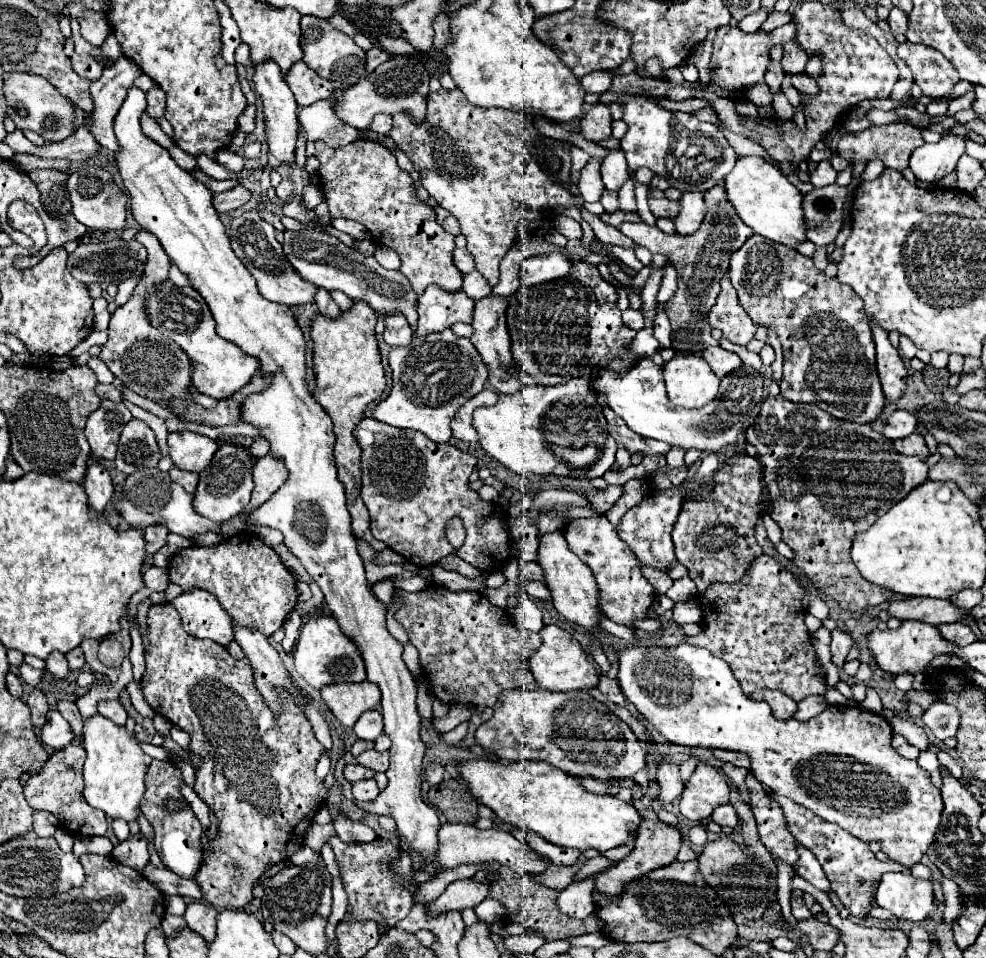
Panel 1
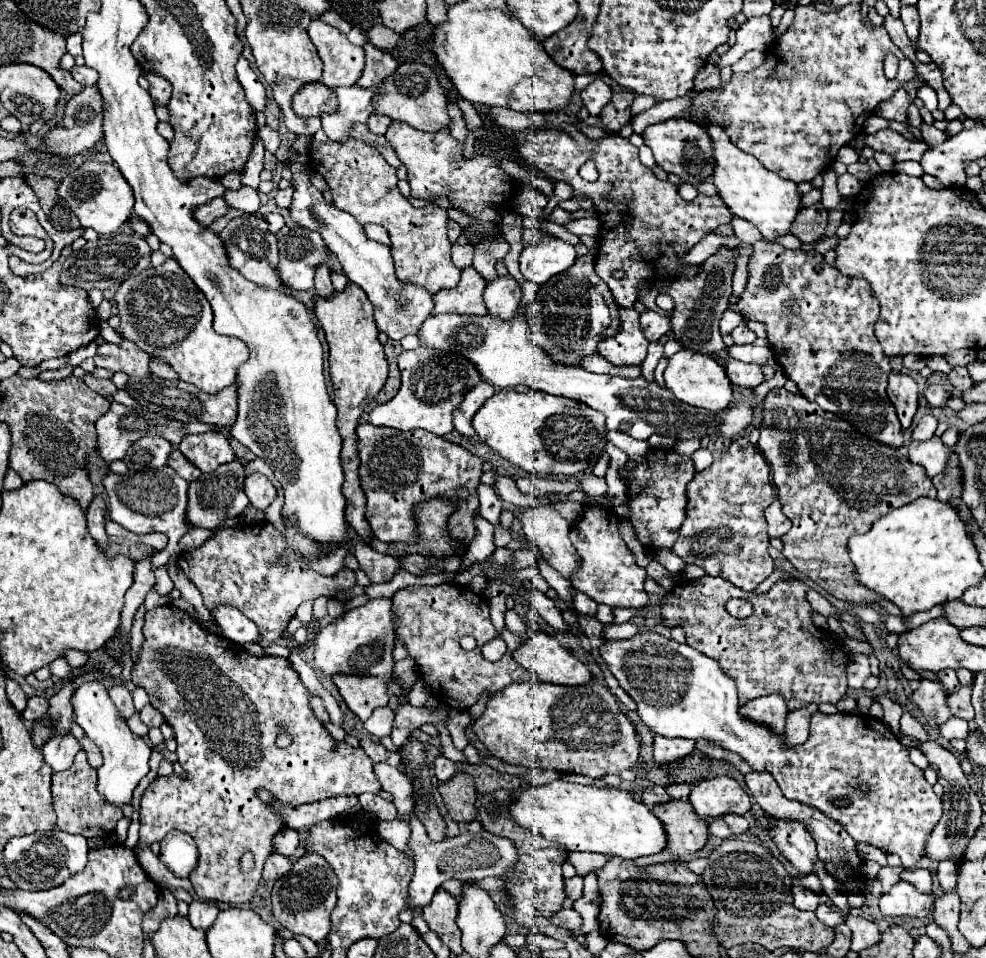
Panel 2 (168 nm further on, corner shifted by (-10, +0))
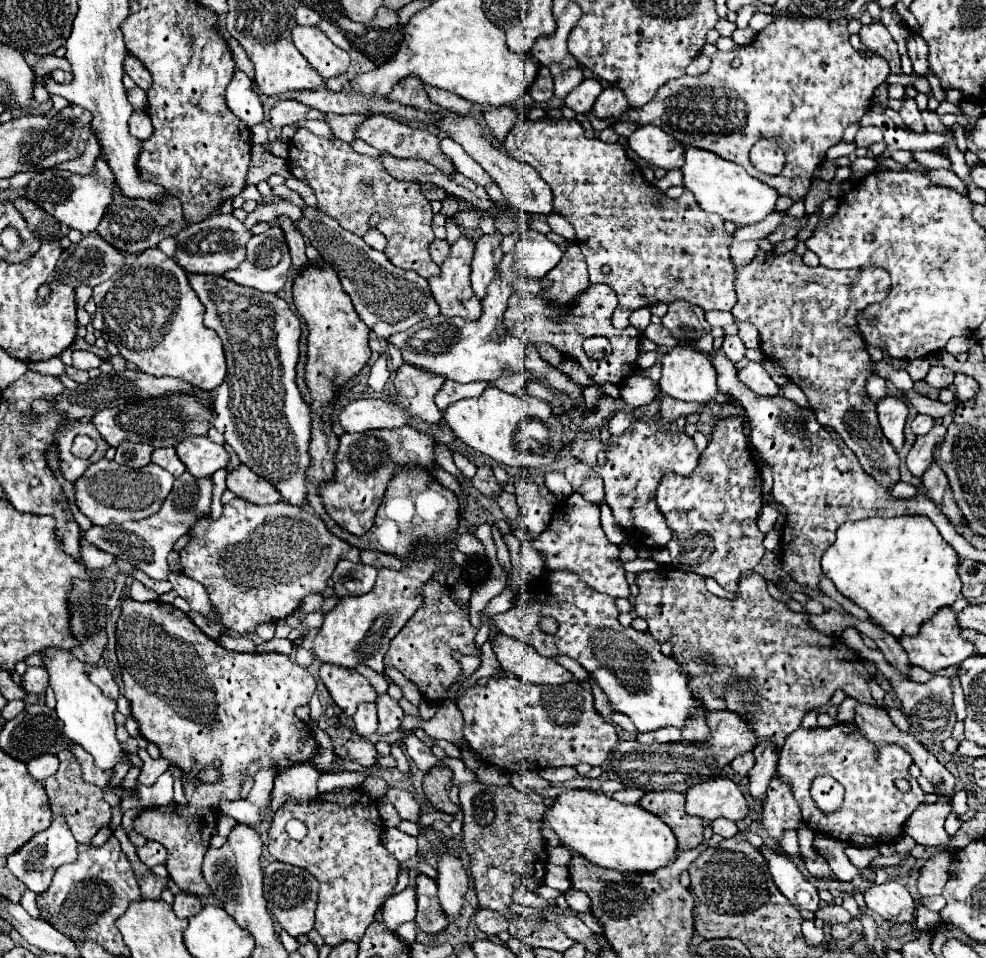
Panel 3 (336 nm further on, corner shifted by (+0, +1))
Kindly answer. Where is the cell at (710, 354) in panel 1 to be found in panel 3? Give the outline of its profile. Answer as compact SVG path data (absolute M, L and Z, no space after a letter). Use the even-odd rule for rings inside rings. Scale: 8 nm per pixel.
M748 363L744 369L738 371L738 379L758 395L778 395L778 385L760 363Z

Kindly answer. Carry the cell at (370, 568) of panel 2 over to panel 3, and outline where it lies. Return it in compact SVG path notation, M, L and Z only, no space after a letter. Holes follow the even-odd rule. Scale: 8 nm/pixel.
M234 499L218 521L204 517L192 527L192 541L182 549L182 571L206 587L226 629L250 635L260 623L294 613L306 595L322 593L340 559L360 563L360 551L332 535L316 513L284 501L254 505Z

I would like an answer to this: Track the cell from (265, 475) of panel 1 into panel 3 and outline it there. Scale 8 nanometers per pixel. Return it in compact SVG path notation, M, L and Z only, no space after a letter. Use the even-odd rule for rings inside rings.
M240 465L238 469L230 471L226 485L236 497L256 505L280 501L280 493L266 479L260 479L256 473L252 473L246 465Z

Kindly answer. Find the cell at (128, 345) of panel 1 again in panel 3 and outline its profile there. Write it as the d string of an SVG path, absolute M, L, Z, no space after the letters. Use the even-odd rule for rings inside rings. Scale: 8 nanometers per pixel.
M74 351L74 367L76 369L92 369L92 367L100 367L104 363L104 359L100 355L96 355L94 351Z

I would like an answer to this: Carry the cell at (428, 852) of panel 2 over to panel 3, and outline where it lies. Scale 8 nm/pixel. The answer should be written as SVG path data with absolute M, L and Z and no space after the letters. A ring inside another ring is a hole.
M408 885L404 891L392 895L382 905L384 925L390 931L396 931L402 923L412 921L416 915L416 887Z

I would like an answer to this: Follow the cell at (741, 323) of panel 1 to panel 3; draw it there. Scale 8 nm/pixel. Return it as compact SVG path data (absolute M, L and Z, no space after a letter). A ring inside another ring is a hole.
M734 335L734 337L724 337L724 345L722 345L722 351L726 353L726 357L730 359L730 361L740 361L742 357L744 357L744 353L746 353L746 347L744 347L744 343L742 343L742 339L738 337L738 335Z

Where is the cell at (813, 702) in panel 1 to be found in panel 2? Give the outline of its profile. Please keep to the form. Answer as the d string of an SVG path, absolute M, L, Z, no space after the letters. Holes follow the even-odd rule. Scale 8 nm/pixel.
M810 704L802 710L794 710L786 718L786 730L784 730L784 746L794 748L798 744L804 744L808 740L810 730L810 716L818 711L817 704Z

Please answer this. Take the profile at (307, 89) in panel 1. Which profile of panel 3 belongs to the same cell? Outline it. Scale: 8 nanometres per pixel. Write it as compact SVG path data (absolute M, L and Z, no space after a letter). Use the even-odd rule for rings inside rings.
M282 99L278 101L272 111L270 111L270 121L276 127L284 127L284 125L294 125L298 121L304 119L318 119L318 121L326 121L326 113L322 111L314 111L312 107L304 107L304 103L296 101L296 99Z

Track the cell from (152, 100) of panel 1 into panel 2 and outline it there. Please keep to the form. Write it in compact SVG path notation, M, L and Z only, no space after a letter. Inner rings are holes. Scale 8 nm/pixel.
M142 72L142 76L150 82L150 96L154 98L154 102L158 104L166 104L172 96L172 86L166 78L154 74L154 72Z

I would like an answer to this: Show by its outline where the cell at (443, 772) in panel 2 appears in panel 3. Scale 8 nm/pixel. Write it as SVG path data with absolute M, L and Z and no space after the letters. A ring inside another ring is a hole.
M410 735L404 739L404 747L406 747L406 753L408 757L416 763L416 767L420 771L430 771L432 767L438 767L440 765L440 759L432 753L430 747L426 747L416 735Z

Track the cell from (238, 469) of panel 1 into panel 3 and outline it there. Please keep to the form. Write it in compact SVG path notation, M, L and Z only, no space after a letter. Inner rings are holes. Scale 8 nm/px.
M186 471L174 481L174 487L172 487L168 499L164 501L162 509L156 515L150 515L148 519L142 519L142 521L128 521L128 523L112 525L112 527L92 525L88 531L84 531L84 537L98 549L132 563L136 569L144 571L152 579L166 581L168 571L170 571L168 561L166 561L168 553L172 551L172 545L182 535L186 535L192 529L192 525L196 525L196 521L200 521L200 517L210 515L212 489L214 489L214 483L210 477L198 479Z

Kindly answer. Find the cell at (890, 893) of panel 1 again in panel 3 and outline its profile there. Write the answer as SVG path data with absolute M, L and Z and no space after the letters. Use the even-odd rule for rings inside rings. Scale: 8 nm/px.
M886 881L864 891L864 901L868 909L876 911L880 917L892 923L906 923L914 919L916 901L904 885L898 881Z

